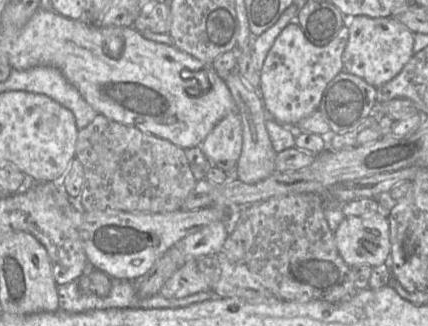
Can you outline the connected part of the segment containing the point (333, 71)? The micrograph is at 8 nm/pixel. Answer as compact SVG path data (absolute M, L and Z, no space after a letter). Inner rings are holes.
M348 19L335 38L324 46L316 46L311 43L296 21L289 23L278 35L260 72L261 98L263 98L265 109L275 121L284 126L295 127L299 121L319 108L326 86L343 70L342 54L349 34L347 24Z

